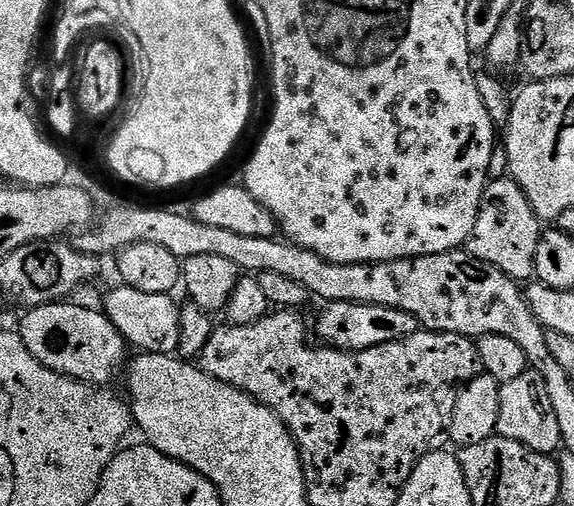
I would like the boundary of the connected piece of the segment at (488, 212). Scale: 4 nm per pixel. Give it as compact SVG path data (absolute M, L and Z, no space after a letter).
M510 178L489 179L484 185L478 222L466 245L467 251L490 266L498 266L511 280L528 282L536 275L536 251L542 235L542 221L534 214L526 194Z

